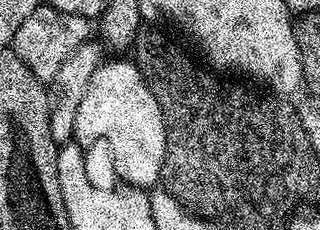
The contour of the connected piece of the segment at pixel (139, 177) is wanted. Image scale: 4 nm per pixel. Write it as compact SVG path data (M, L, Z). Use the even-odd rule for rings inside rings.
M112 58L109 62L101 63L100 68L94 74L90 86L86 90L86 98L82 98L82 106L78 106L78 118L76 119L75 139L105 140L112 147L112 164L121 177L123 183L131 184L133 188L151 189L152 183L160 180L160 171L164 165L164 155L168 145L168 131L164 125L164 115L160 109L160 103L154 98L154 94L148 88L139 68L128 58Z

